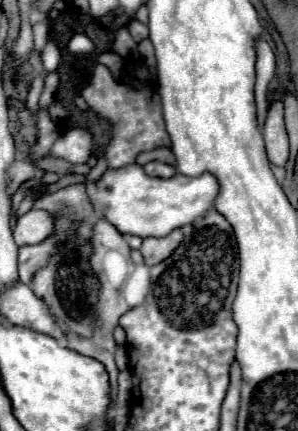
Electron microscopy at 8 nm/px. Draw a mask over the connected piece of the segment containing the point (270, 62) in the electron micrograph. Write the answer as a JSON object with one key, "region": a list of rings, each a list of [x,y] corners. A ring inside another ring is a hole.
{"region":[[[259,38],[255,44],[257,50],[257,84],[255,84],[255,98],[257,98],[257,116],[259,116],[259,126],[263,126],[263,120],[269,110],[267,102],[267,86],[273,78],[275,72],[275,56],[269,48],[269,44]]]}

